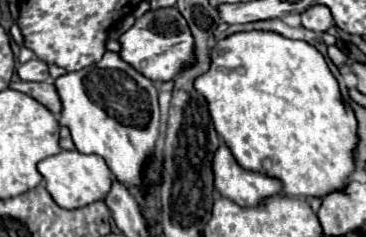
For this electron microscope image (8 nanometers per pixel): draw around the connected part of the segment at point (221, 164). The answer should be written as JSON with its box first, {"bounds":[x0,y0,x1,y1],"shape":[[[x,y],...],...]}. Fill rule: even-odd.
{"bounds":[212,143,282,207],"shape":[[[220,143],[218,151],[214,153],[212,171],[214,171],[214,187],[218,189],[218,193],[242,207],[254,207],[264,197],[270,197],[282,191],[282,185],[278,179],[242,169],[236,163],[234,155],[230,155],[230,149],[226,147],[226,143]]]}

